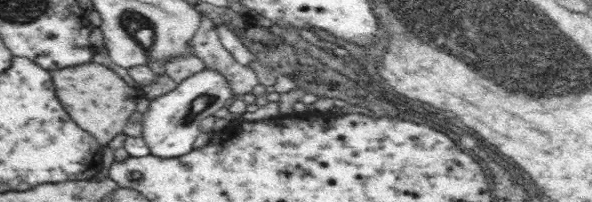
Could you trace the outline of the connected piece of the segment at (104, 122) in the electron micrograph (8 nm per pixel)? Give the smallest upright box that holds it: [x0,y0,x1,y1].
[53,64,143,148]

